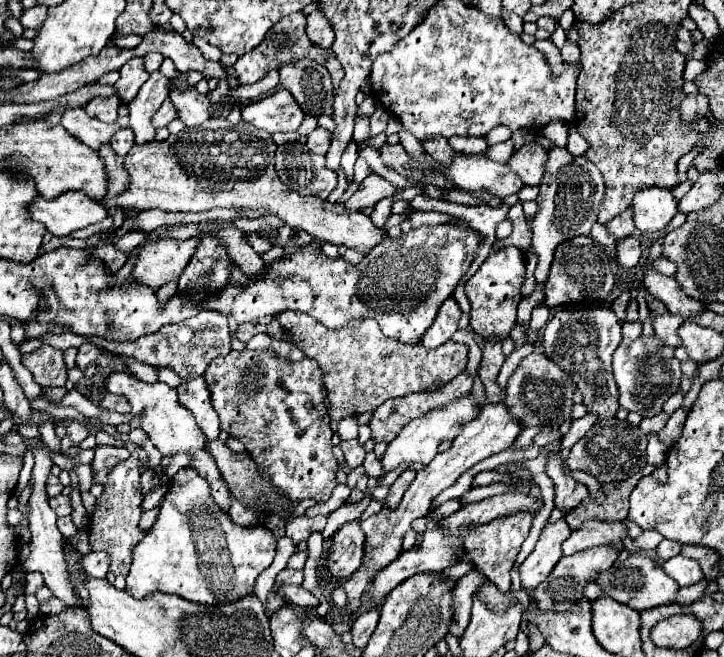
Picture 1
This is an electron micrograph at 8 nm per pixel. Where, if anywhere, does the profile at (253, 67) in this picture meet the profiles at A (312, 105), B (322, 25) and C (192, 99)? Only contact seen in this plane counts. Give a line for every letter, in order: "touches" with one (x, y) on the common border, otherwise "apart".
A: touches (316, 62)
B: touches (310, 39)
C: apart

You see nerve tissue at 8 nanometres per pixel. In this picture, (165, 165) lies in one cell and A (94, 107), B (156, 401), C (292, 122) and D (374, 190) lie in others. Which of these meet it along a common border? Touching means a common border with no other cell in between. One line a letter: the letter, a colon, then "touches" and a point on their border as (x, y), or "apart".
A: apart
B: apart
C: touches (256, 127)
D: touches (351, 208)

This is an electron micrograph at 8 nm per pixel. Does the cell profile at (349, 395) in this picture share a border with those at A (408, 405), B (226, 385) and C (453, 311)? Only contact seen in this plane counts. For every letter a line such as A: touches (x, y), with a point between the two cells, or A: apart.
A: touches (418, 391)
B: touches (321, 371)
C: touches (435, 346)

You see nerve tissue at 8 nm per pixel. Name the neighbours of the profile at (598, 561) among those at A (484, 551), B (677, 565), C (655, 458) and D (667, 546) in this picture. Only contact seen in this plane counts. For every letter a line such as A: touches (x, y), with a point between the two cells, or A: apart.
A: apart
B: apart
C: apart
D: apart

